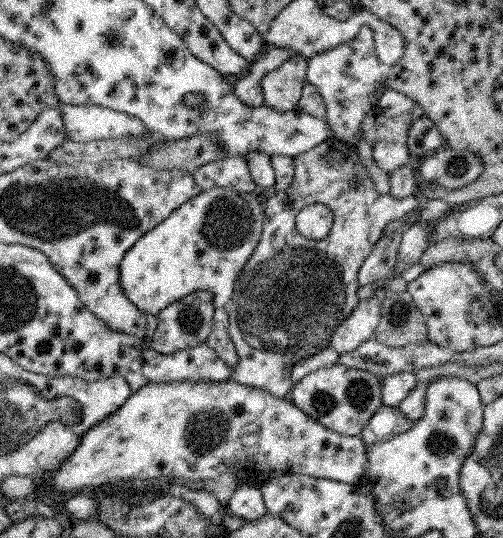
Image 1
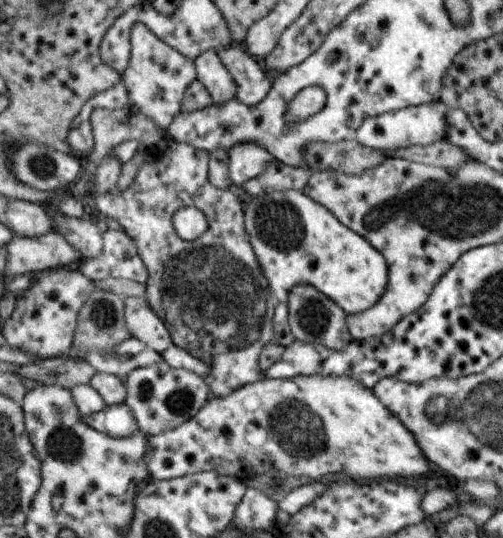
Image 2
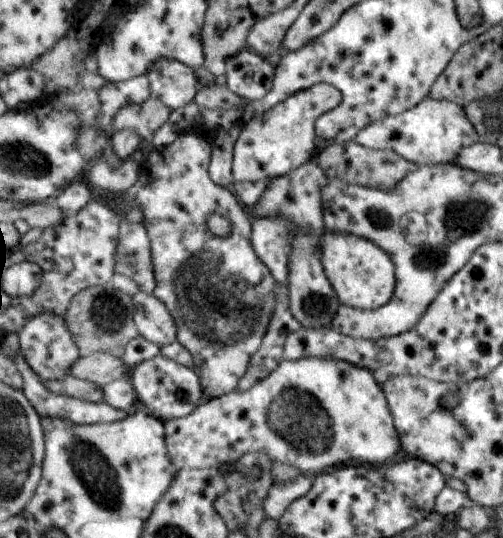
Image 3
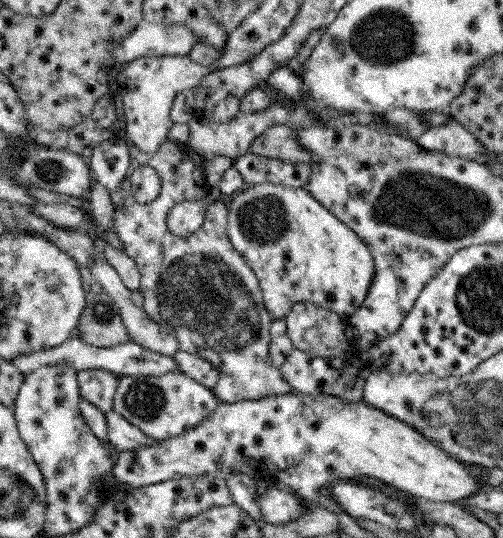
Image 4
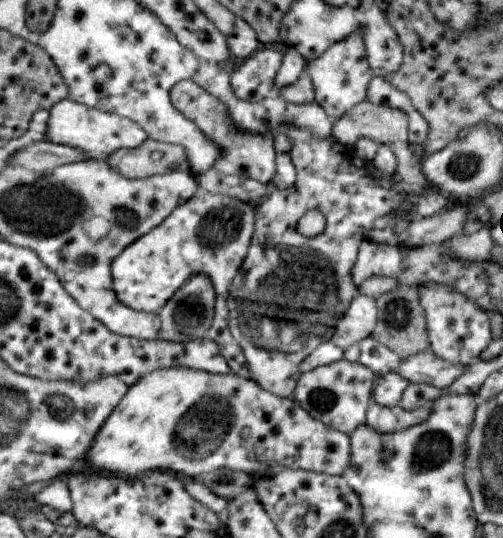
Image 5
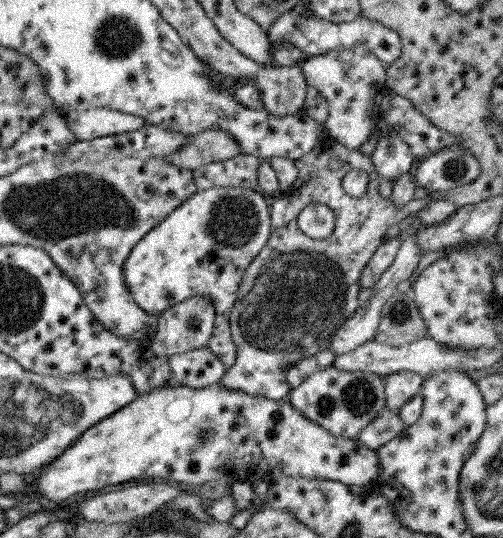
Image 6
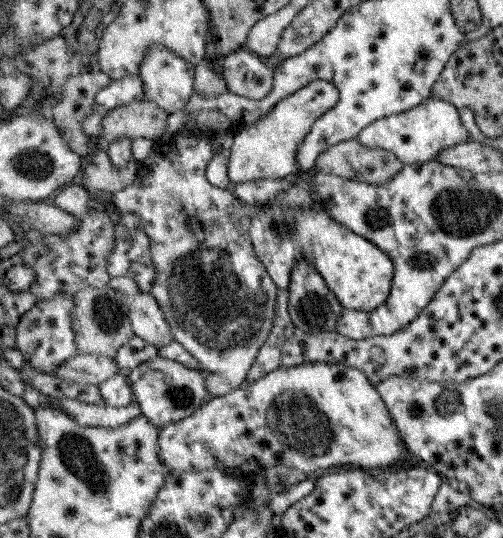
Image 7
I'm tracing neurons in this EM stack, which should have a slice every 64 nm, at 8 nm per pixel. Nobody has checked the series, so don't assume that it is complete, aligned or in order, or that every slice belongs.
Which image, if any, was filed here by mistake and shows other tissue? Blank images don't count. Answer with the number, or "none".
none

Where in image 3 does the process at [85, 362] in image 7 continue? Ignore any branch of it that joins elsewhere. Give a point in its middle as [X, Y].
[103, 369]

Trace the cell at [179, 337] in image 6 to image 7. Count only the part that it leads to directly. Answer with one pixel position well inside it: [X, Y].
[314, 308]

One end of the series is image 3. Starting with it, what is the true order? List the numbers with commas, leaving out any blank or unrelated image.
3, 7, 5, 2, 1, 6, 4

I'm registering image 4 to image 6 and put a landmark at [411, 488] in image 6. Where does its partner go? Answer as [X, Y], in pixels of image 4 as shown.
[91, 488]

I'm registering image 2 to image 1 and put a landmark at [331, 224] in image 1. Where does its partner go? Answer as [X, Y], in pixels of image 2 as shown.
[171, 224]

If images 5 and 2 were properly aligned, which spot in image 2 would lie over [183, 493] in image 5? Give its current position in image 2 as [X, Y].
[319, 493]

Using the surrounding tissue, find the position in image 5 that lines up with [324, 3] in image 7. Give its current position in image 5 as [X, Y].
[178, 3]

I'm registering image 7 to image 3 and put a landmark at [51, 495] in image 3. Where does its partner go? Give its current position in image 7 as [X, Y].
[51, 495]

